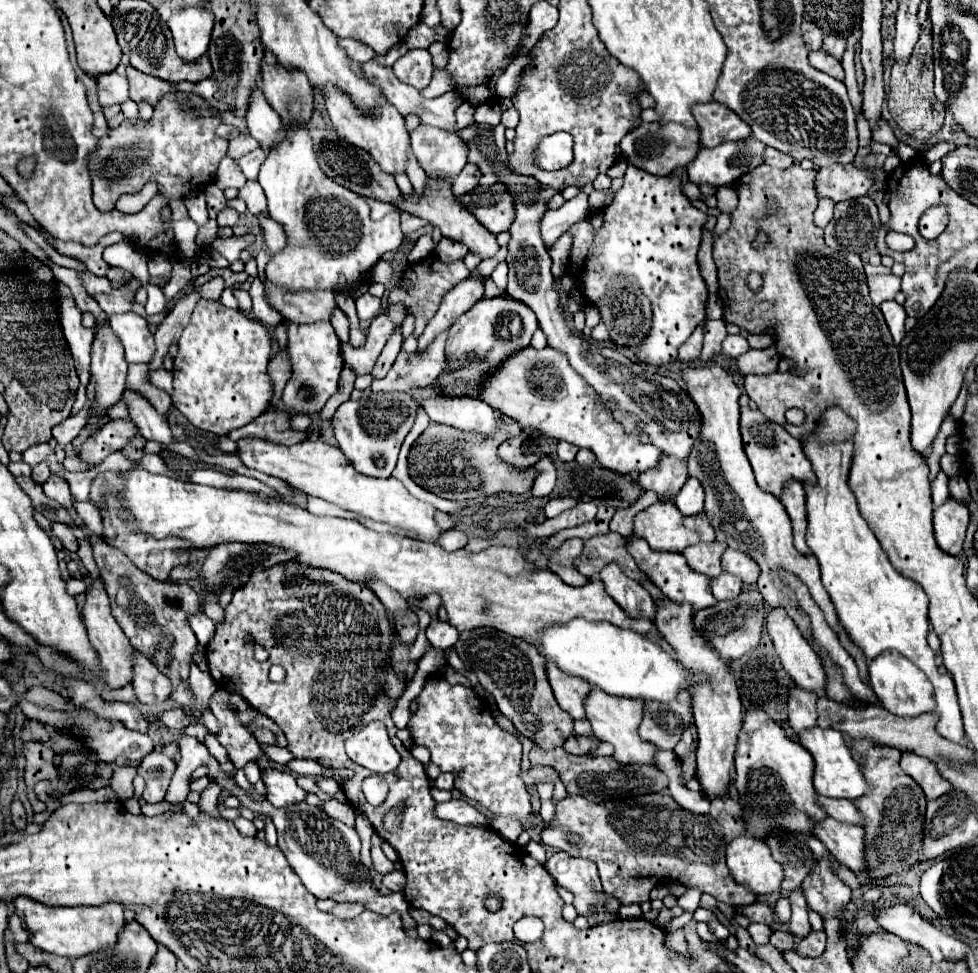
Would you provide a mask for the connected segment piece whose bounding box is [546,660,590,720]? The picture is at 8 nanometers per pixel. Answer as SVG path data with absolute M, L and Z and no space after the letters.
M550 660L546 662L546 676L560 708L566 710L574 720L584 718L584 698L590 692L590 684L582 678L562 672Z

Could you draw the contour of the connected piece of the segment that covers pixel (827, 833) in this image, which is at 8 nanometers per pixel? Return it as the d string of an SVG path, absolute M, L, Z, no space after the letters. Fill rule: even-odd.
M820 820L812 826L814 836L828 848L832 856L858 876L864 876L864 828L832 820Z

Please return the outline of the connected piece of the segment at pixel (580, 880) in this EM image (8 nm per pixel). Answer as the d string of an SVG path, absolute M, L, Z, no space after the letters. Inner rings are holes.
M556 852L552 858L548 858L546 870L558 884L574 894L574 906L580 916L588 918L590 926L610 924L618 918L604 906L606 900L602 896L602 884L596 864L592 864L590 860L572 858L564 852Z

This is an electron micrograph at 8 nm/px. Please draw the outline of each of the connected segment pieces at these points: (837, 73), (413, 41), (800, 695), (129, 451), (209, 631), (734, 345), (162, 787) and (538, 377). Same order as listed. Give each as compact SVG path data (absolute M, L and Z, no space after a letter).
M816 50L816 52L810 52L810 64L814 68L818 68L820 72L826 72L838 80L844 80L844 70L842 70L842 64L838 58L830 56L828 52L824 50Z
M416 24L404 43L408 49L424 48L427 49L433 42L448 42L450 40L450 30L446 30L442 24L438 26L426 26L426 24Z
M798 686L788 692L788 722L794 732L816 726L816 700L816 692L808 692Z
M136 434L120 452L128 458L128 460L132 460L132 462L140 462L140 458L144 456L144 446L146 446L146 442L148 440L144 440L144 436L140 436L140 434Z
M204 612L190 614L188 616L188 624L194 630L194 634L196 634L196 638L198 638L198 642L202 646L206 646L212 640L212 636L214 636L214 622Z
M728 336L722 344L722 352L726 356L732 356L732 358L738 358L740 354L748 352L750 346L748 346L748 340L744 336Z
M152 752L142 760L138 774L142 778L146 778L146 790L144 790L142 798L148 804L156 804L156 802L164 800L174 768L176 768L176 764L160 752Z
M526 346L512 354L512 358L508 356L498 364L498 370L480 384L478 398L516 420L522 428L530 426L556 440L566 440L578 448L590 448L598 462L614 472L646 472L660 460L660 450L656 450L656 446L640 444L640 434L626 434L624 428L614 422L596 392L568 364L564 352L552 346L542 350Z

